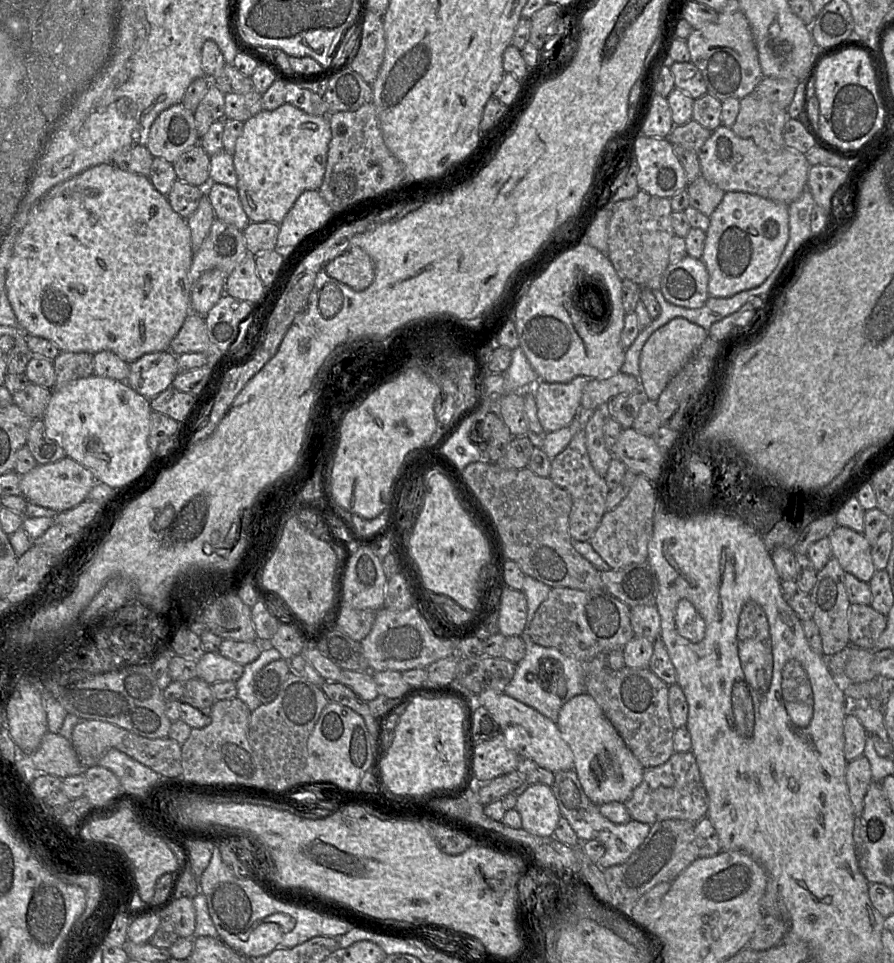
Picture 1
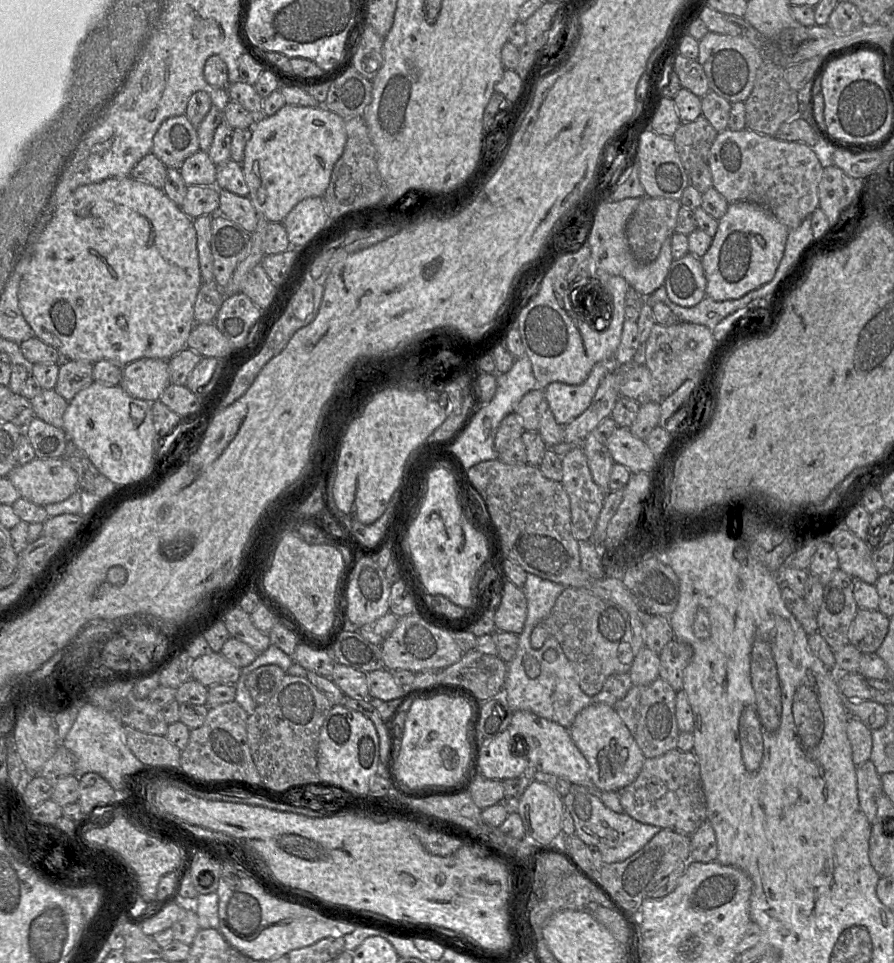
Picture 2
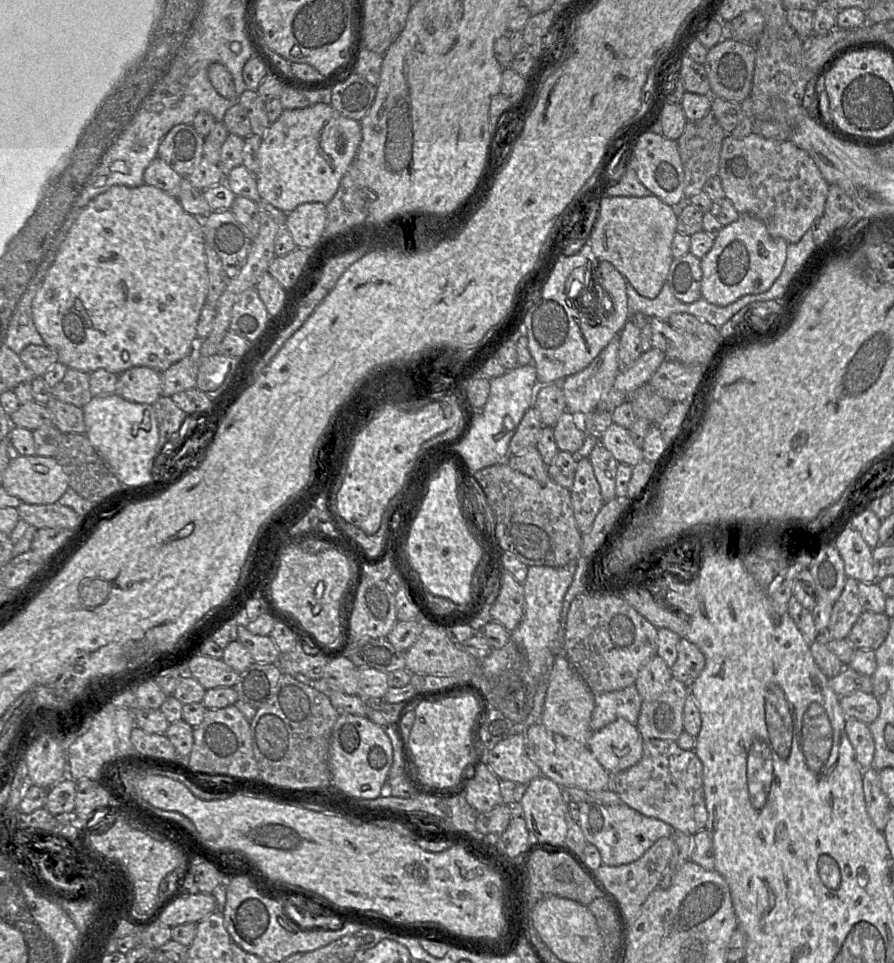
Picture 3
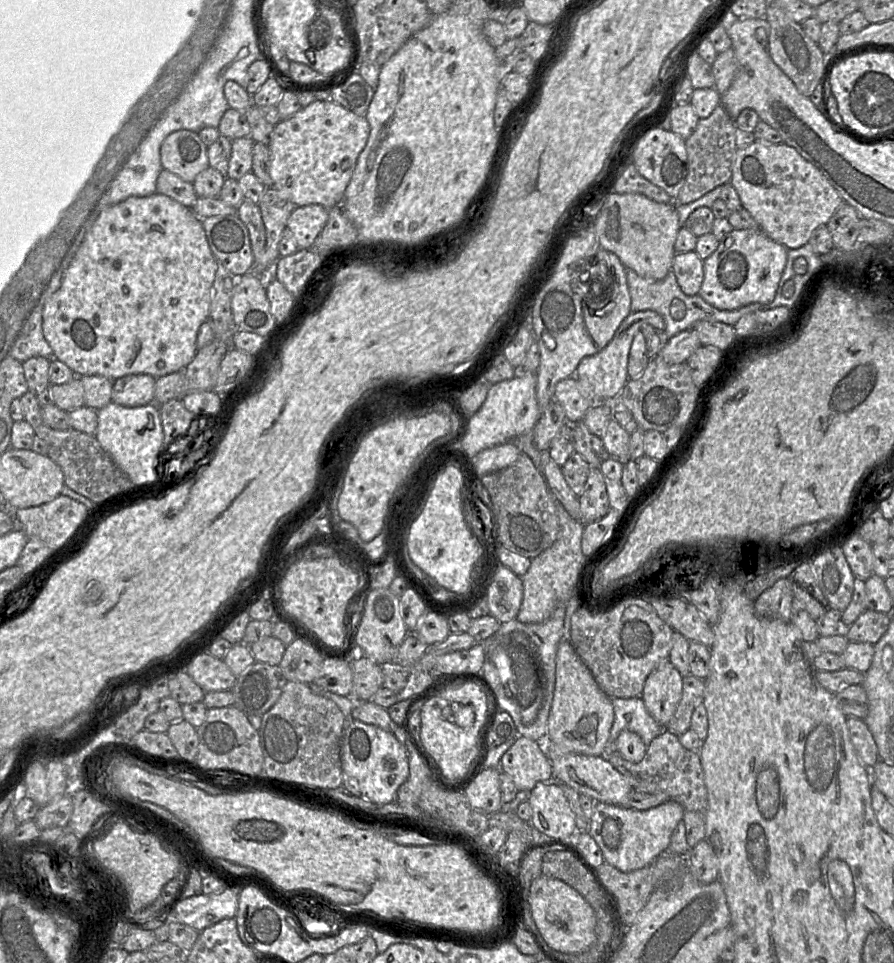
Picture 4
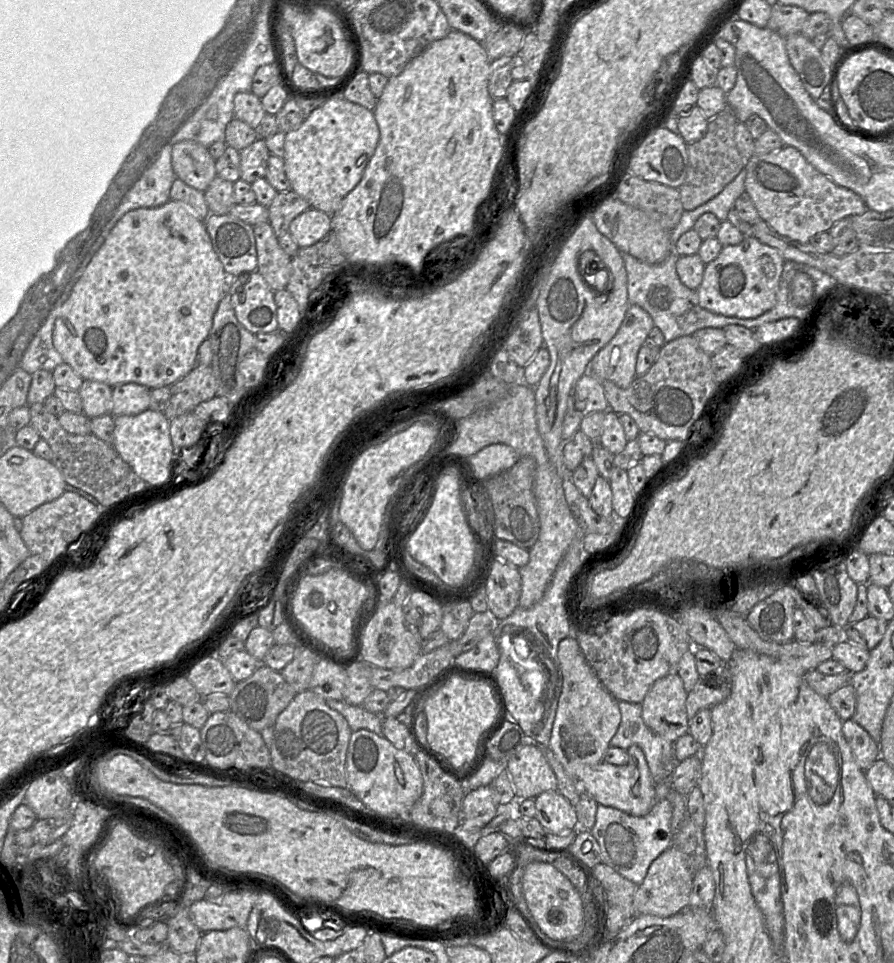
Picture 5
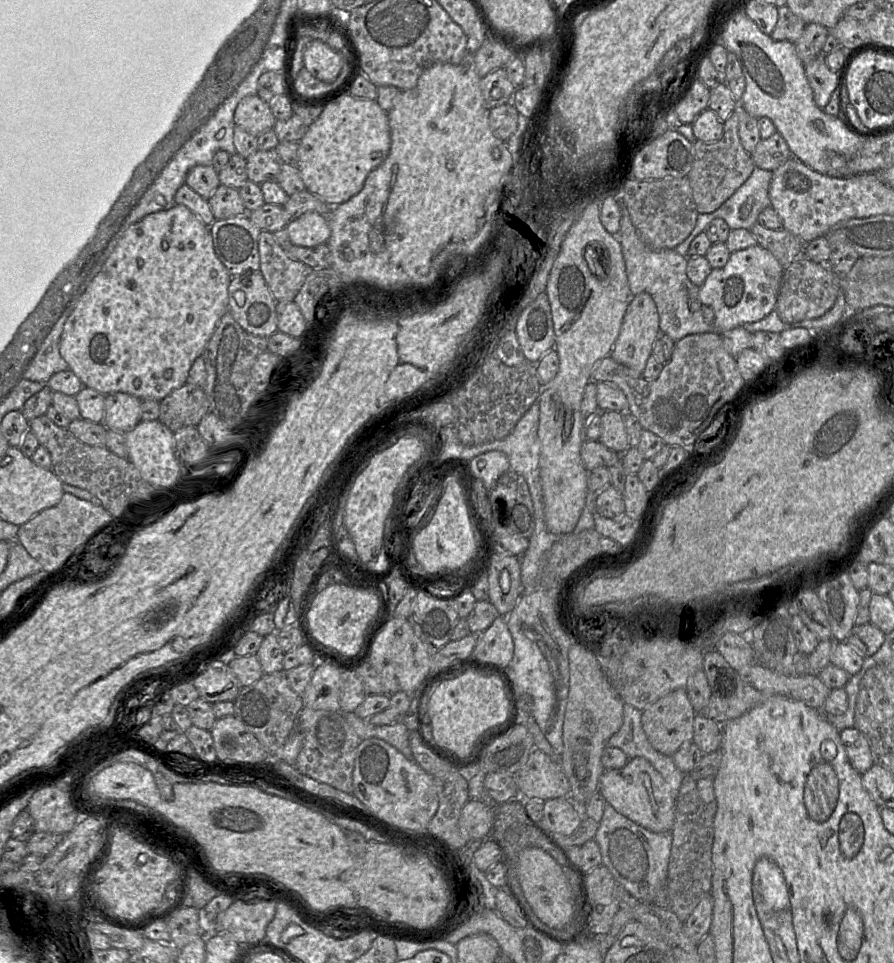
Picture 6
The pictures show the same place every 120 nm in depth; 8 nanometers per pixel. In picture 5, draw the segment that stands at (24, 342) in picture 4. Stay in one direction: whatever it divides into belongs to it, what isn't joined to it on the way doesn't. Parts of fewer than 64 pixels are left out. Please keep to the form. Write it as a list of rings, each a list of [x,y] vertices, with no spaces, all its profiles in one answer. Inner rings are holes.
[[[55,307],[25,351],[20,368],[26,372],[30,374],[37,370],[52,372],[55,367],[64,363],[62,356],[53,345],[53,330],[59,314],[60,307]]]

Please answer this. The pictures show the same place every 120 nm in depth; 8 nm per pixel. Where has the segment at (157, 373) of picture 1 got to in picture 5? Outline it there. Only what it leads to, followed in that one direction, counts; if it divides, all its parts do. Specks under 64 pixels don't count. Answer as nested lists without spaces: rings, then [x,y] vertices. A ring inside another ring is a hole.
[[[126,383],[112,389],[111,414],[137,415],[149,409],[150,392],[148,387],[137,383]]]

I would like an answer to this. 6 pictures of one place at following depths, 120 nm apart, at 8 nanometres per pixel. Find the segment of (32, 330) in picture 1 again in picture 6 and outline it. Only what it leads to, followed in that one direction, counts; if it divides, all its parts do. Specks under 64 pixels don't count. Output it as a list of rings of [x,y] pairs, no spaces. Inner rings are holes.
[[[177,204],[169,210],[151,213],[127,228],[99,272],[80,296],[63,326],[59,343],[60,354],[84,387],[93,388],[104,395],[124,392],[141,400],[161,401],[187,382],[192,364],[205,351],[220,318],[229,311],[228,288],[231,280],[231,274],[216,255],[209,227],[186,206]]]

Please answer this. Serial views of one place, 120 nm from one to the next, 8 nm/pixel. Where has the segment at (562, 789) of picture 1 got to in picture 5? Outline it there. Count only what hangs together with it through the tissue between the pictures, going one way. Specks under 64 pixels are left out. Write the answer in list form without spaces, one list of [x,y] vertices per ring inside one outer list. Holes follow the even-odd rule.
[[[670,791],[665,799],[657,800],[645,816],[632,816],[616,808],[598,804],[595,824],[590,833],[600,847],[601,862],[639,886],[646,877],[651,863],[672,845],[673,835],[679,831],[681,823],[685,820],[685,809],[686,797],[676,791]]]

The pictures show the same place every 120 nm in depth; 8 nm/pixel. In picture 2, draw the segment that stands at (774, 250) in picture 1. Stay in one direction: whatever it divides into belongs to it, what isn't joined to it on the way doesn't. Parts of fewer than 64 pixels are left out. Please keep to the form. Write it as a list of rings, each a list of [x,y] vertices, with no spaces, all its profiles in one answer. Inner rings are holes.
[[[748,201],[729,203],[727,212],[718,220],[710,248],[701,258],[706,278],[705,295],[715,301],[738,299],[771,281],[783,257],[788,234],[789,229],[767,208]]]

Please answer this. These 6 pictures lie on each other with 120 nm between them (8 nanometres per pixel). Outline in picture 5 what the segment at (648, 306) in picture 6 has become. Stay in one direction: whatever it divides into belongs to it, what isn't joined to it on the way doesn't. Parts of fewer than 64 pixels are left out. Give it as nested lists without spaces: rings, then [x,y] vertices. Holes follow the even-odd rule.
[[[629,305],[616,335],[592,358],[585,374],[595,376],[601,383],[609,380],[618,387],[626,389],[637,377],[637,355],[654,326],[652,317],[643,308],[638,305]]]

